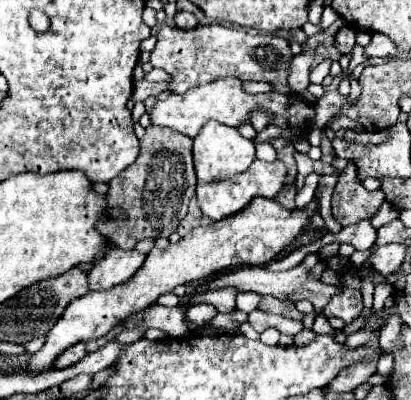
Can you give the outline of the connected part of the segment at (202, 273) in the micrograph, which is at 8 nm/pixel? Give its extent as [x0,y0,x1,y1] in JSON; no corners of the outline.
[27,197,319,373]

